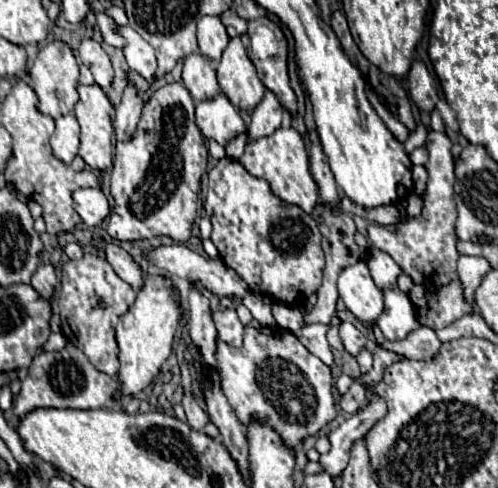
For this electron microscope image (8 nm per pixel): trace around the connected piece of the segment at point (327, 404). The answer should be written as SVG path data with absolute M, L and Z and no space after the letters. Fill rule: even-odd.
M278 326L246 328L244 344L232 348L218 342L218 368L222 392L238 420L248 428L254 420L264 422L280 434L294 452L296 444L320 434L336 418L330 368L308 352L308 348L288 330ZM266 362L266 366L262 366Z

